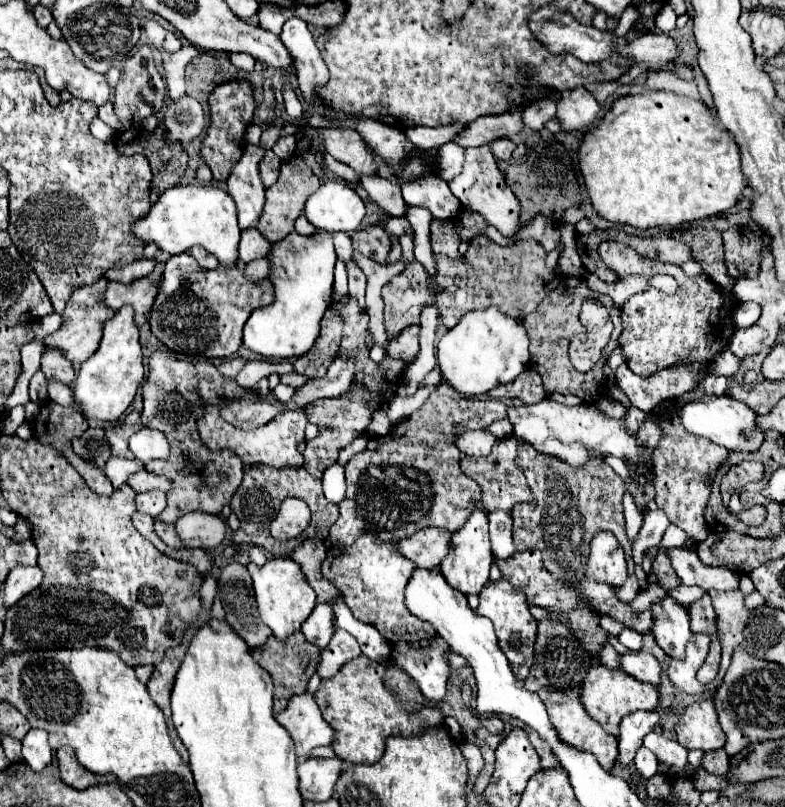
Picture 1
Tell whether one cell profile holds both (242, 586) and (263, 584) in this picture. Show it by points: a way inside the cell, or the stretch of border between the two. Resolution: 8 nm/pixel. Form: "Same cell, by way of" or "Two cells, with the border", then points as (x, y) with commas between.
Two cells, with the border (247, 566), (253, 582), (255, 601), (257, 604), (260, 620), (263, 622), (263, 625), (266, 625), (272, 631), (272, 635)

